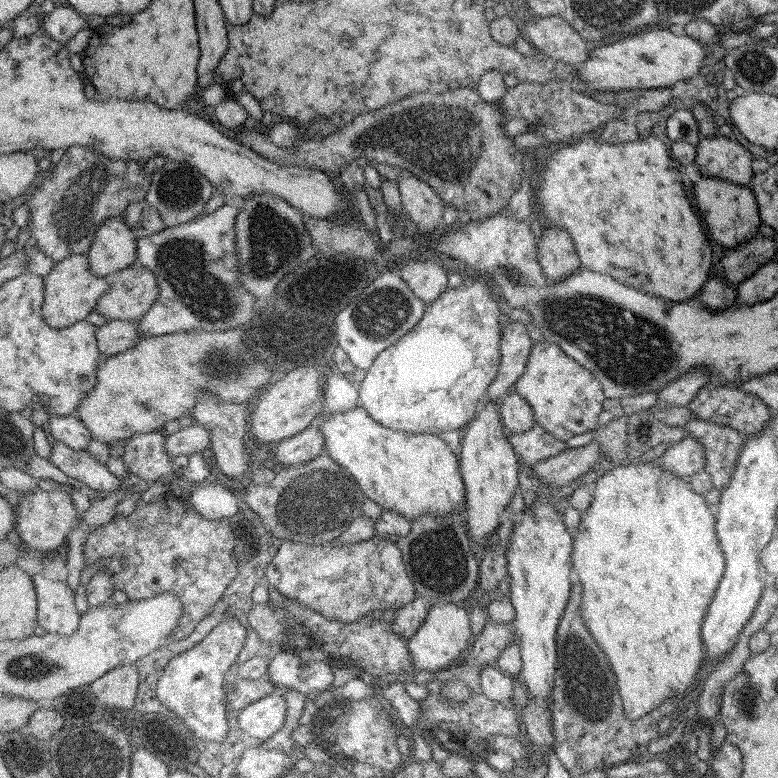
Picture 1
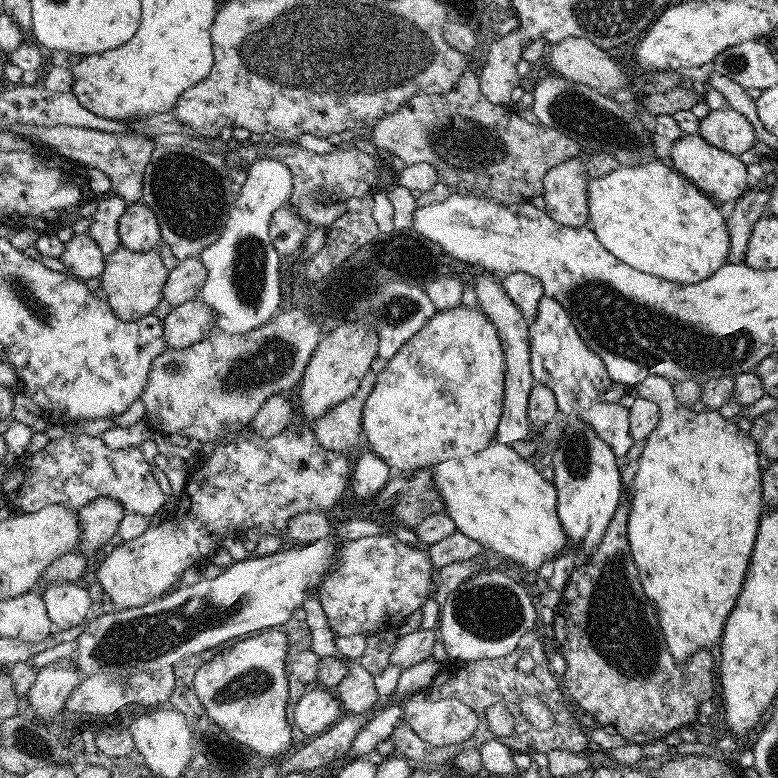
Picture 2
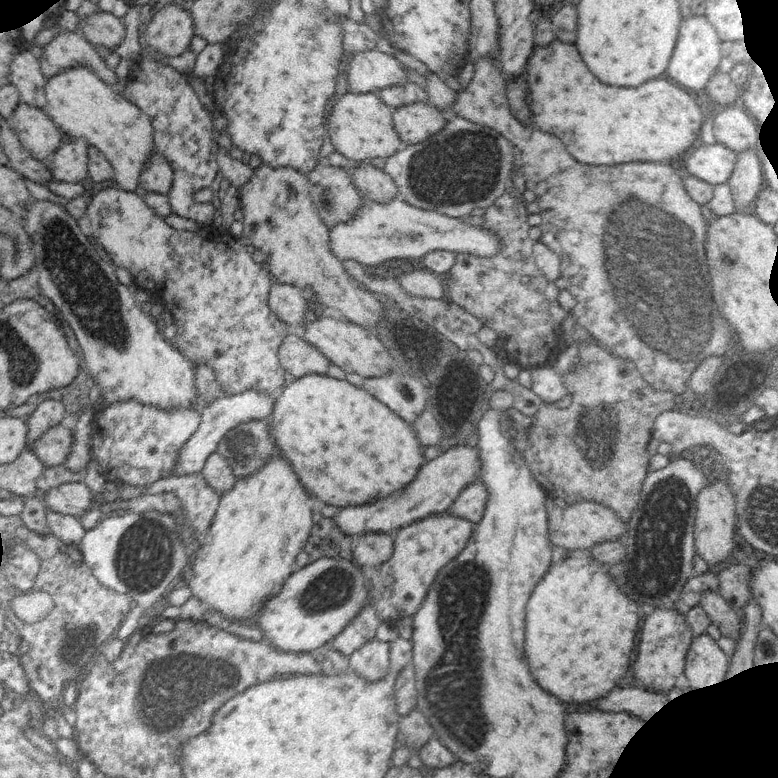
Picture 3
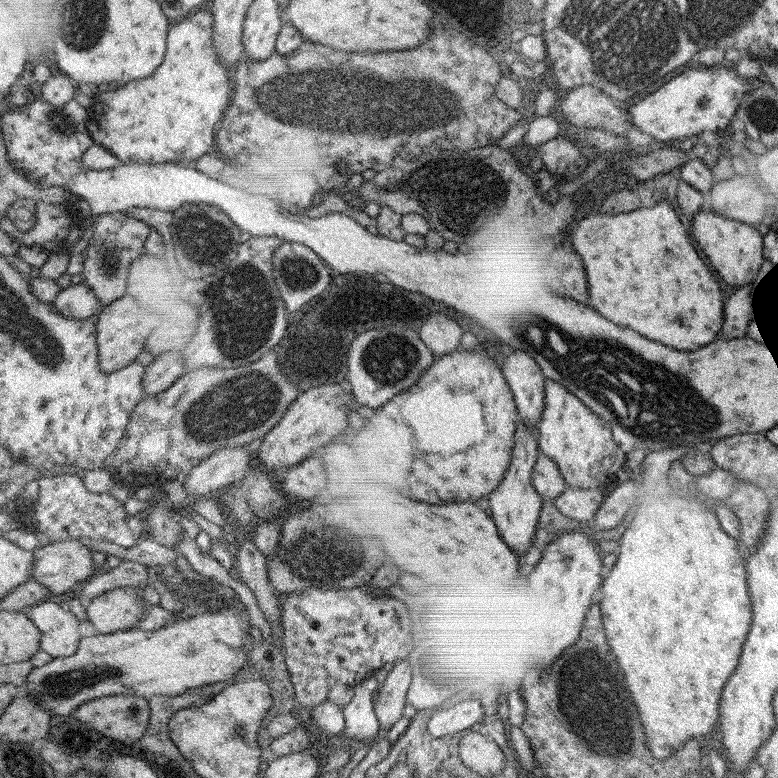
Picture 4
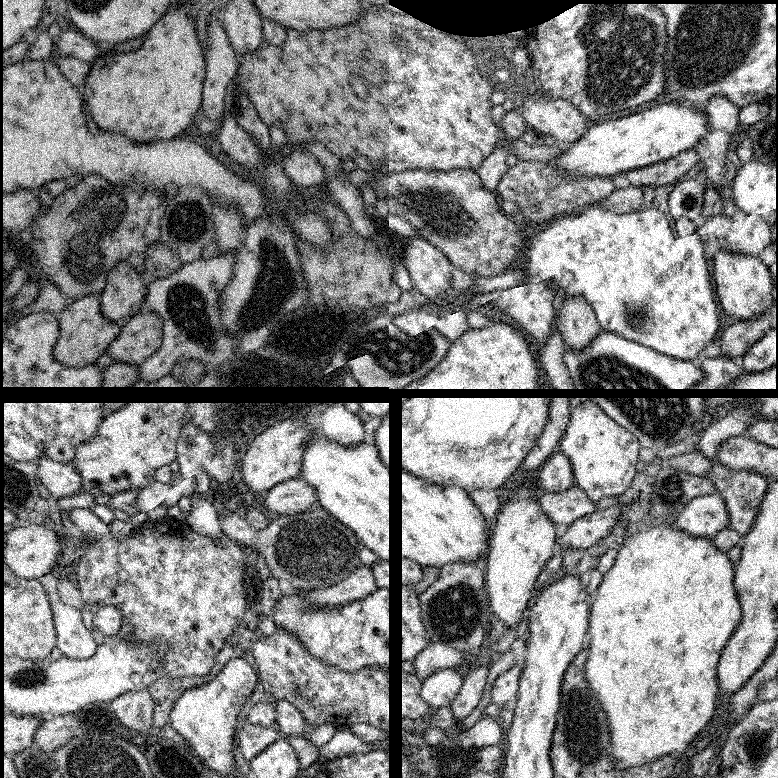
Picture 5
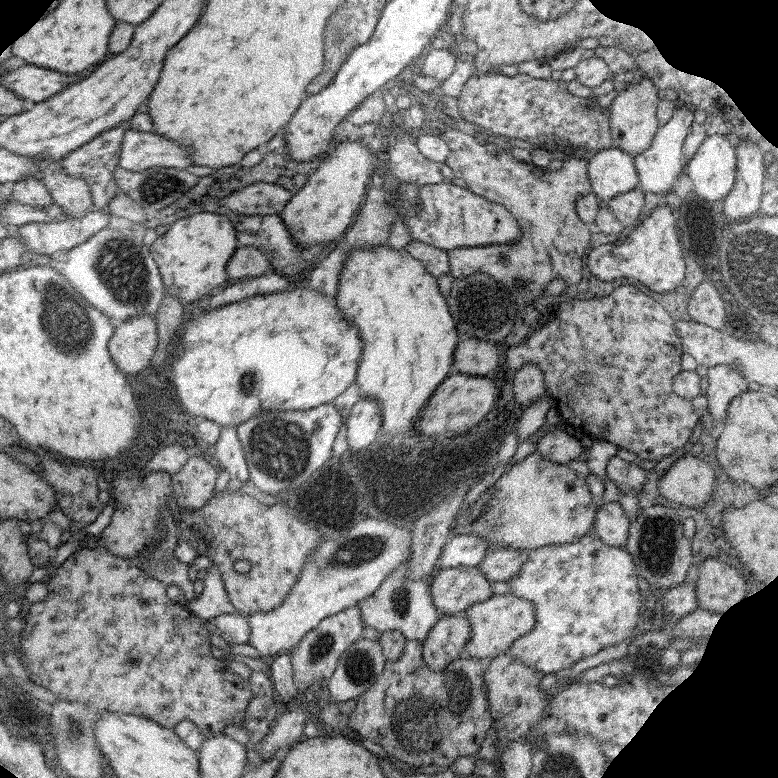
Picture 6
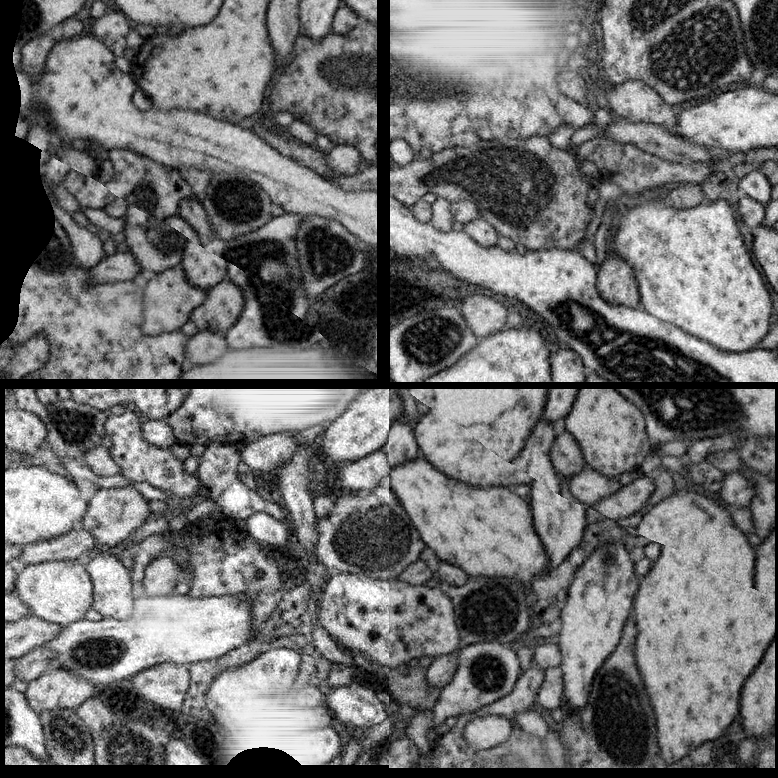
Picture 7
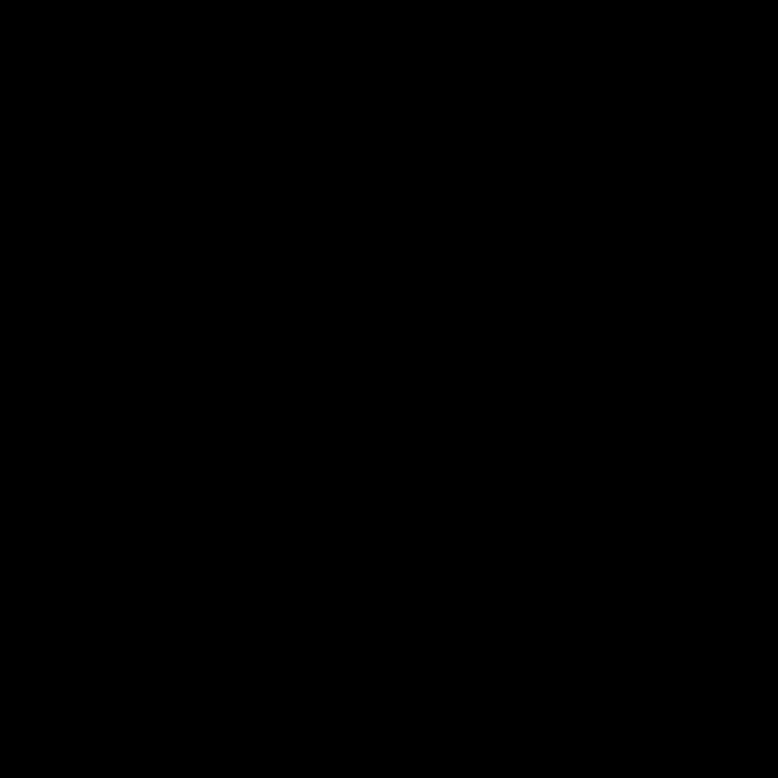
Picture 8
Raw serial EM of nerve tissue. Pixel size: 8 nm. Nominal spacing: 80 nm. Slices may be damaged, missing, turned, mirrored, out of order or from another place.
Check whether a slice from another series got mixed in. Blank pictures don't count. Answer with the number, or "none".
none

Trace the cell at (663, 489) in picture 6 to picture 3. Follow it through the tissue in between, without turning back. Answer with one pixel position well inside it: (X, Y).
(158, 176)

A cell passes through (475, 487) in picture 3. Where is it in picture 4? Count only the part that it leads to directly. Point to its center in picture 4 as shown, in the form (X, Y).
(527, 379)

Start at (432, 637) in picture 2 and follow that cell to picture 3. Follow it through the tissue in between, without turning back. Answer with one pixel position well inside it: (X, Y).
(73, 499)

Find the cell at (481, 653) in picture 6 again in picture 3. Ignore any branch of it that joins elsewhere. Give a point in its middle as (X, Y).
(362, 128)

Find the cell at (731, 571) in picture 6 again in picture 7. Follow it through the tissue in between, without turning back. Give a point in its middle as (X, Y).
(20, 430)

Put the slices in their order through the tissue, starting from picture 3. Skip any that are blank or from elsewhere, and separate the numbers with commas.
3, 2, 4, 7, 1, 5, 6

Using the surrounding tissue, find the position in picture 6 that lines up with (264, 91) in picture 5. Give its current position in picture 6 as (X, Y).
(232, 702)

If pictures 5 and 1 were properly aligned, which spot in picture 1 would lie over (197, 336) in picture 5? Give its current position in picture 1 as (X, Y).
(190, 297)

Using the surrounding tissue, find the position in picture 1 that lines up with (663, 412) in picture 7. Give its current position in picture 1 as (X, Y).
(616, 372)

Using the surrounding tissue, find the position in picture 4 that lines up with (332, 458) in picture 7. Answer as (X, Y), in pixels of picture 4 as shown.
(261, 476)

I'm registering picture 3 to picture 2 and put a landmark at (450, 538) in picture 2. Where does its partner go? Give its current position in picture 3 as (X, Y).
(213, 484)

